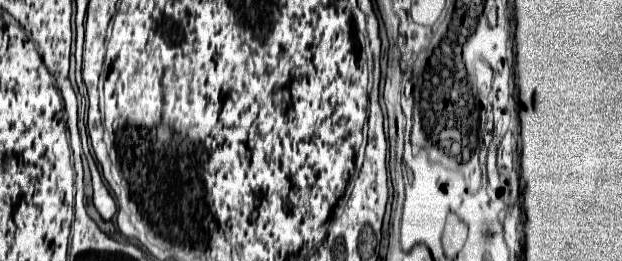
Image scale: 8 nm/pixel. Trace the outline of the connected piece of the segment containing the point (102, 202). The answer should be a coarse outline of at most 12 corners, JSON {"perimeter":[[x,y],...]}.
{"perimeter":[[90,160],[94,206],[102,220],[112,222],[116,202]]}

